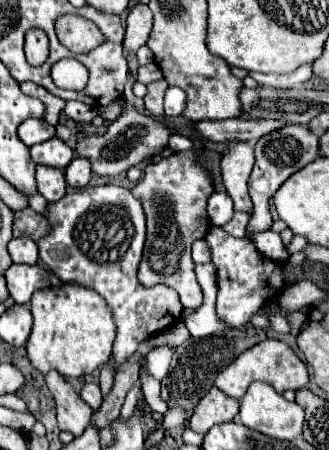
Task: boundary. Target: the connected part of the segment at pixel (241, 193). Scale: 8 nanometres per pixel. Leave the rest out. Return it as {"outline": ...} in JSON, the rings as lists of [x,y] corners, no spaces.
{"outline":[[[237,143],[227,149],[227,153],[221,159],[221,173],[227,187],[227,193],[231,195],[235,203],[235,211],[251,211],[253,203],[247,193],[247,181],[253,169],[255,157],[253,157],[253,145],[251,143]]]}

